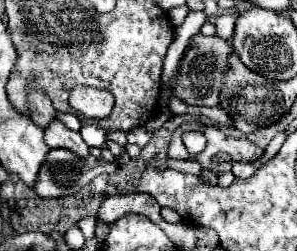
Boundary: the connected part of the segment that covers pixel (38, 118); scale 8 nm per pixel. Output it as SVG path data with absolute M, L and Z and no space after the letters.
M33 89L33 91L29 93L29 107L31 107L29 117L31 117L33 123L37 123L41 129L49 127L49 123L57 117L57 111L55 111L53 103L45 97L45 93L41 93L41 91L37 91L37 89Z

